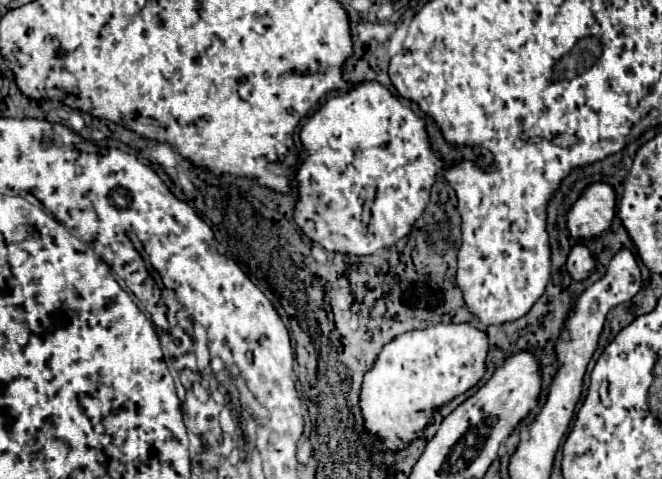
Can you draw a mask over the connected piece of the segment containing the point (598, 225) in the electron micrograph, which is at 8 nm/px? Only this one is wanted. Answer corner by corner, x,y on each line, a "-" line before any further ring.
591,184
569,210
567,226
577,240
605,232
615,216
615,192
607,184

